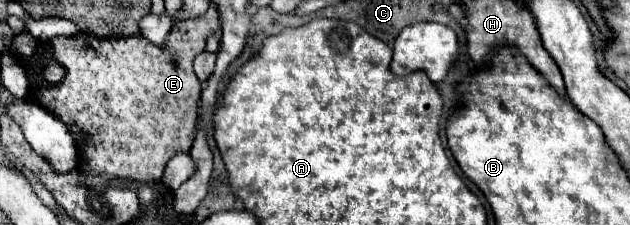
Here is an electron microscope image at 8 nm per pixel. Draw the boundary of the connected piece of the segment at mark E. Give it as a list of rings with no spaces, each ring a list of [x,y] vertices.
[[[197,17],[177,21],[161,47],[153,45],[143,35],[97,37],[93,33],[77,33],[71,37],[57,35],[51,39],[53,59],[65,67],[65,79],[59,85],[39,81],[37,101],[73,133],[75,145],[81,153],[79,175],[83,185],[105,191],[107,183],[113,179],[159,181],[167,161],[177,153],[187,153],[191,149],[195,139],[197,103],[201,97],[201,85],[193,73],[193,59],[205,51],[207,37],[217,31],[219,21],[215,17]]]

